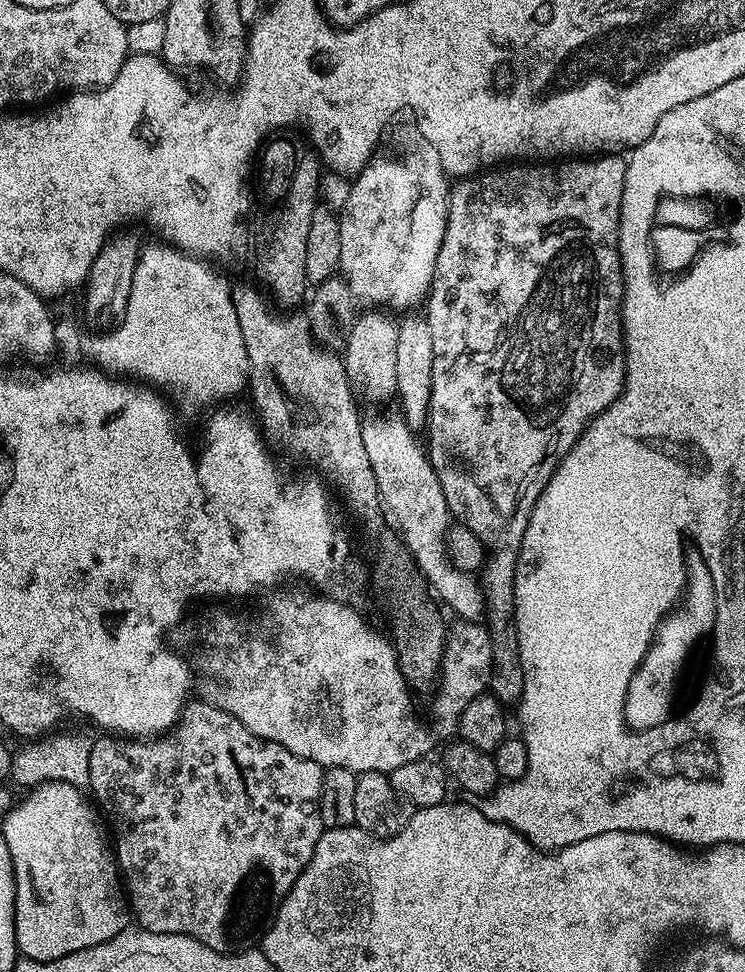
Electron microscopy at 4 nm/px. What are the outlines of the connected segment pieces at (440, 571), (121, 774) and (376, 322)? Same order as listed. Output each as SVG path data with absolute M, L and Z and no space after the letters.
M399 410L380 412L362 423L362 442L370 457L383 507L392 511L400 527L399 539L408 549L412 563L441 605L449 604L458 615L464 616L460 618L476 622L484 615L484 591L480 589L479 579L473 573L461 570L446 551L446 537L454 517L446 506L442 482L438 482L438 474L434 474L425 445L421 437L419 440L416 436L419 435L405 422L403 412Z
M207 699L195 700L185 704L176 725L161 735L151 738L101 735L101 740L97 739L90 750L87 787L90 792L92 790L91 795L95 803L103 809L106 816L108 811L108 816L112 819L110 832L114 837L116 863L135 923L141 928L158 934L189 936L191 940L202 942L214 951L243 952L245 949L251 949L264 935L265 930L272 925L280 903L284 901L286 894L290 894L294 882L298 882L298 874L302 874L302 870L310 862L314 854L314 846L318 846L318 838L322 831L319 799L325 769L306 758L298 758L298 754L290 754L290 750L286 750L281 744L263 740L261 736L242 726L239 718L230 714L225 708L218 708L215 703Z
M364 310L357 315L354 326L350 330L347 341L342 349L344 369L353 389L363 392L372 400L384 400L396 396L396 361L394 350L398 346L397 321L387 316L384 310Z

